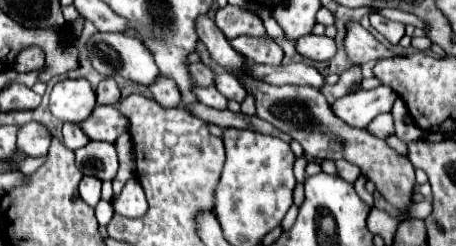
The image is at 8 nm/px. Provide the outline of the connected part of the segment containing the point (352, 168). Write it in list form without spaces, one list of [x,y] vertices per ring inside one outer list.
[[[342,159],[342,161],[336,161],[336,169],[338,169],[338,175],[340,175],[344,181],[348,181],[348,183],[354,183],[356,177],[360,175],[360,169],[358,169],[356,165],[344,161],[344,159]]]

